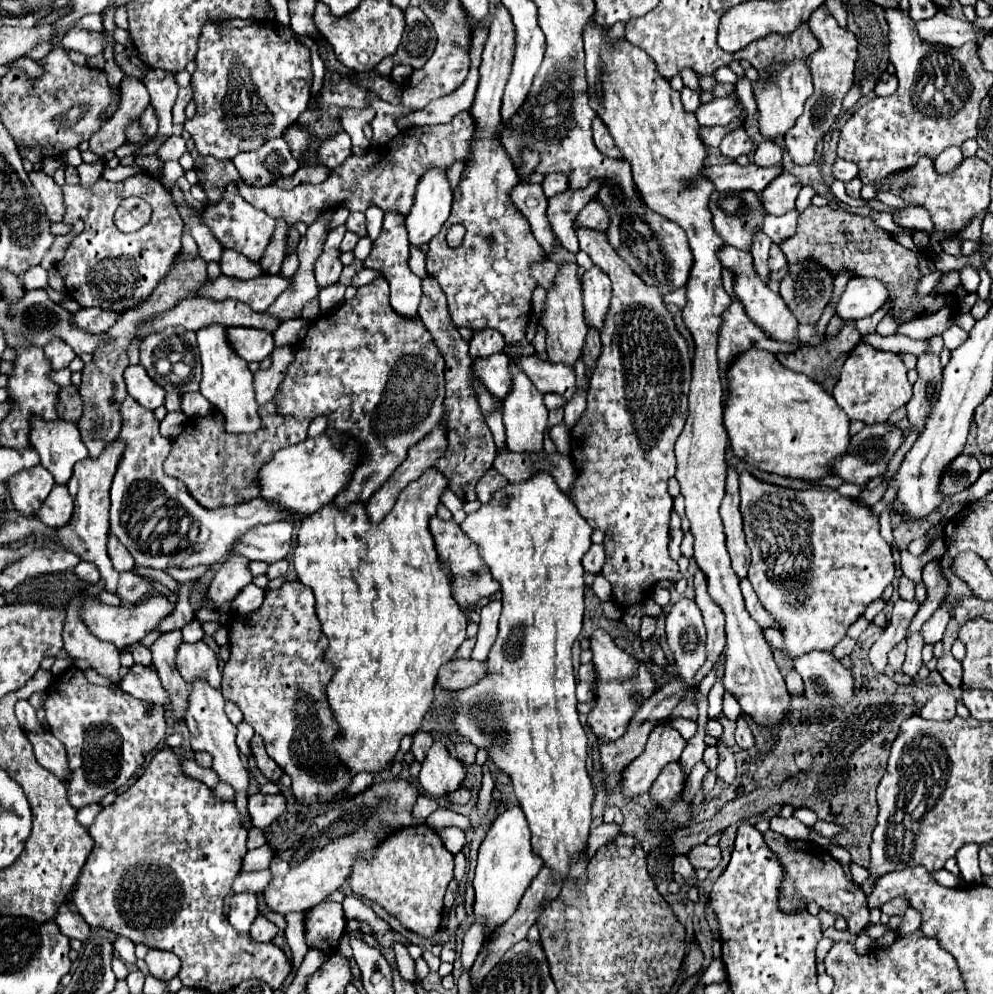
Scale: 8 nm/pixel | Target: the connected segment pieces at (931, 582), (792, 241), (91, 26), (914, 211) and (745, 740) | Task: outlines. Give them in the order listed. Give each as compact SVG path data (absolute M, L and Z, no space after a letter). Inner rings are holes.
M933 559L923 567L923 583L927 587L927 599L921 603L915 619L911 621L909 633L915 633L923 627L923 623L941 607L941 603L947 597L947 589L949 589L949 581L943 575L943 567L941 567L941 559Z
M809 205L801 217L797 233L783 243L779 243L781 251L785 253L789 263L803 261L803 259L819 259L825 267L831 267L833 273L837 273L841 267L847 267L851 273L859 277L877 277L887 283L887 289L891 289L893 309L901 319L909 319L911 315L931 315L943 307L953 307L955 315L959 309L953 305L953 295L943 295L937 291L931 291L927 297L917 297L915 287L919 281L919 269L917 269L917 257L903 245L899 245L893 235L879 229L871 219L861 215L851 215L845 209L831 209L829 205L815 207Z
M93 13L93 15L85 15L85 17L81 17L81 19L75 23L75 27L79 27L79 29L87 29L87 31L103 31L101 15L97 15L97 13Z
M905 207L905 209L895 209L893 211L893 221L899 227L915 227L923 231L931 231L931 219L923 209L917 207Z
M739 717L739 721L737 721L735 741L737 741L739 747L753 747L753 745L755 745L755 739L753 739L753 735L751 735L751 729L749 729L749 725L745 723L743 717Z

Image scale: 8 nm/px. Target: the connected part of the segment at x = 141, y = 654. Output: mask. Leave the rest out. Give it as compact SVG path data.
M133 645L133 647L131 647L131 653L133 653L133 657L135 657L135 663L139 663L139 665L143 665L143 667L153 665L151 651L145 649L143 645Z

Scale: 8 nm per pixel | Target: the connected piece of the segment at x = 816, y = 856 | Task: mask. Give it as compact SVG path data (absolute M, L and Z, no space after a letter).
M775 831L765 833L765 843L779 855L781 863L787 869L787 879L781 885L781 897L779 897L781 909L795 911L799 905L807 905L809 901L815 901L821 909L841 915L847 921L851 933L859 933L865 929L865 925L869 921L867 895L857 883L853 883L845 877L841 863L835 861L829 851L825 851L823 847L809 843L809 841L787 839Z

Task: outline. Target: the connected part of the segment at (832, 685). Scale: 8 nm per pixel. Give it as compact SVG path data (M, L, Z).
M809 651L793 659L793 669L805 681L807 699L819 709L843 707L853 693L851 671L827 651Z

